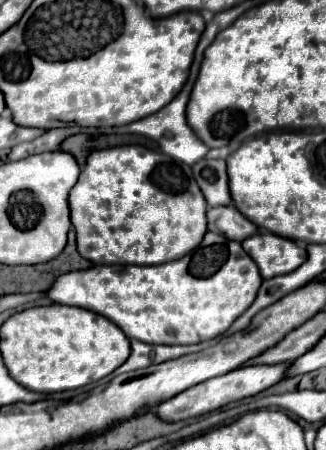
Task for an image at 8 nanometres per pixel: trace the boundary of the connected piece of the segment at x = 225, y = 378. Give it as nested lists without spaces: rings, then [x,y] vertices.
[[[281,362],[279,366],[255,364],[255,366],[243,366],[243,368],[231,370],[231,372],[223,374],[223,376],[211,378],[211,380],[207,380],[207,382],[201,382],[201,384],[195,384],[195,386],[187,388],[187,390],[183,390],[181,394],[177,394],[175,398],[169,398],[167,402],[161,402],[161,404],[157,406],[157,414],[159,414],[163,420],[167,420],[167,422],[177,422],[177,420],[185,420],[185,418],[191,418],[191,416],[199,416],[199,414],[217,410],[217,408],[221,408],[221,406],[227,406],[229,402],[235,402],[235,400],[241,400],[241,398],[259,394],[259,392],[267,390],[269,386],[281,382],[283,378],[287,378],[289,368],[291,368],[289,362]]]

